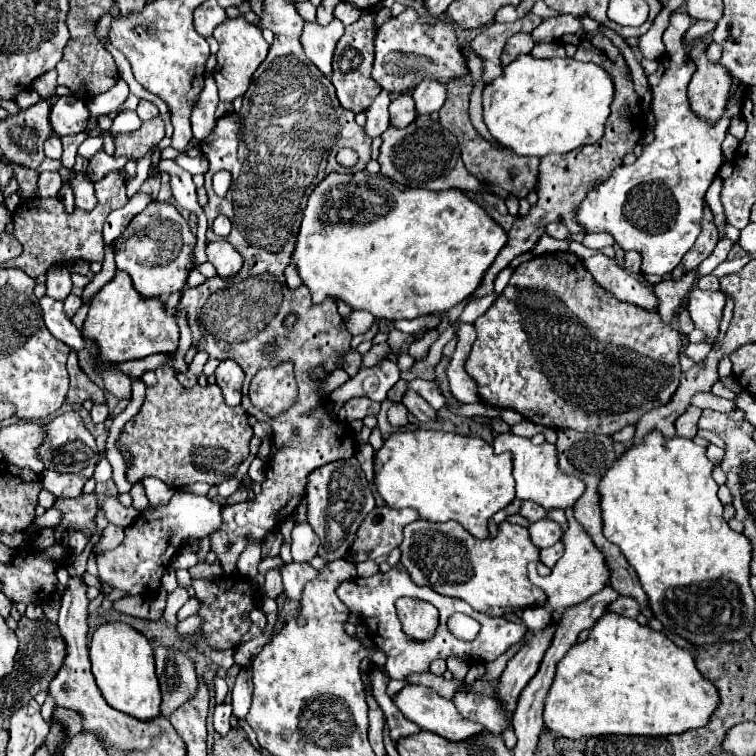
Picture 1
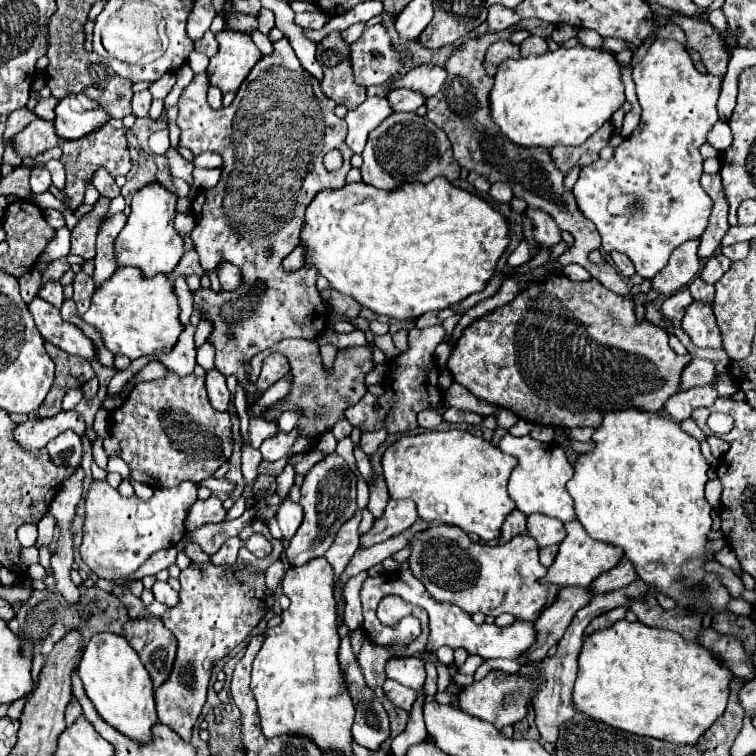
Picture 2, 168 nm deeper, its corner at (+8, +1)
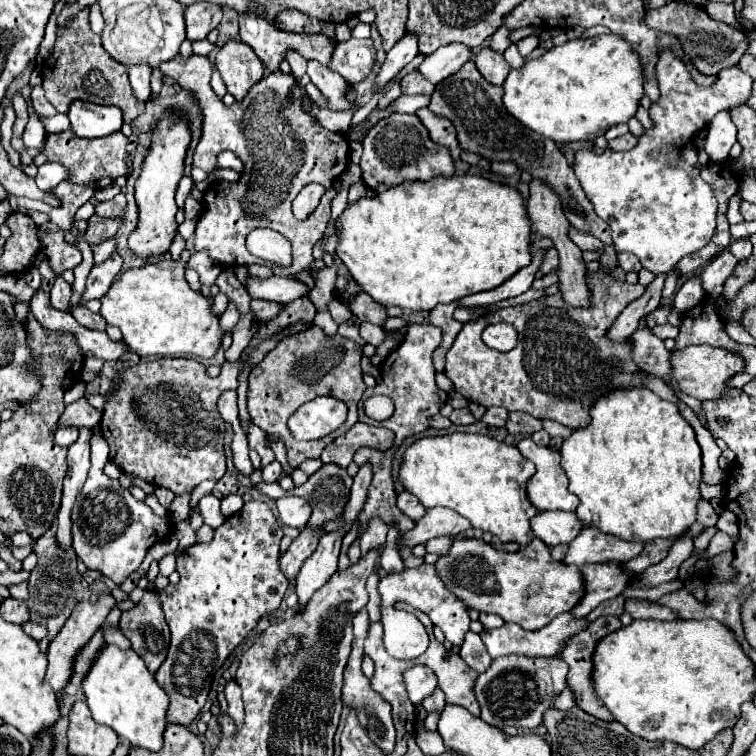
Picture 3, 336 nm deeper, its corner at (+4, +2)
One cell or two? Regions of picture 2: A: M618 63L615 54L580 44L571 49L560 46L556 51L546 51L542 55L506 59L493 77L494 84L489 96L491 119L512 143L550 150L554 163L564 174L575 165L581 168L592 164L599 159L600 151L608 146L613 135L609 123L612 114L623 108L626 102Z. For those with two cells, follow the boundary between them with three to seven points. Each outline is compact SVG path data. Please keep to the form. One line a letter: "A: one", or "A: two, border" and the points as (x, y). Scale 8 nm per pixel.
A: two, border (608, 122), (605, 122), (580, 144), (557, 145), (550, 150)

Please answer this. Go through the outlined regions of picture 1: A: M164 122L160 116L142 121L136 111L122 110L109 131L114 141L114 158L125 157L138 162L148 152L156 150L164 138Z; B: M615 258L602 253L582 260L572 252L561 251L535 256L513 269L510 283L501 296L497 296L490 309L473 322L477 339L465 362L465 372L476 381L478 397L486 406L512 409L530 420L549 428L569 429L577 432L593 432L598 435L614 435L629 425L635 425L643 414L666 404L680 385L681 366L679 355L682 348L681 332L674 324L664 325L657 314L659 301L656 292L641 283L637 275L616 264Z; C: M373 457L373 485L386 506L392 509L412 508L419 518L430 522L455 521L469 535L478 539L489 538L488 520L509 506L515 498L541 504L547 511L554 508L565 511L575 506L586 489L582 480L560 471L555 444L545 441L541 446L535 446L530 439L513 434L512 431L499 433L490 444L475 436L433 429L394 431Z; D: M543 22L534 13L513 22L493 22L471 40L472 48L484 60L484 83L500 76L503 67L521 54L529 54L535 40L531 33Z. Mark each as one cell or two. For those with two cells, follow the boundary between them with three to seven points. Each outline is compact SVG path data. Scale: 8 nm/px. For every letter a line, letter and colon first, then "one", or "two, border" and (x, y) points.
A: two, border (143, 121), (135, 130), (127, 132), (114, 131), (111, 133)
B: two, border (583, 260), (583, 265), (592, 278), (616, 298), (631, 302), (649, 312), (656, 312)
C: two, border (490, 444), (495, 453), (506, 452), (511, 457), (515, 497)
D: two, border (530, 33), (519, 31), (514, 33), (505, 42), (500, 54), (503, 66)

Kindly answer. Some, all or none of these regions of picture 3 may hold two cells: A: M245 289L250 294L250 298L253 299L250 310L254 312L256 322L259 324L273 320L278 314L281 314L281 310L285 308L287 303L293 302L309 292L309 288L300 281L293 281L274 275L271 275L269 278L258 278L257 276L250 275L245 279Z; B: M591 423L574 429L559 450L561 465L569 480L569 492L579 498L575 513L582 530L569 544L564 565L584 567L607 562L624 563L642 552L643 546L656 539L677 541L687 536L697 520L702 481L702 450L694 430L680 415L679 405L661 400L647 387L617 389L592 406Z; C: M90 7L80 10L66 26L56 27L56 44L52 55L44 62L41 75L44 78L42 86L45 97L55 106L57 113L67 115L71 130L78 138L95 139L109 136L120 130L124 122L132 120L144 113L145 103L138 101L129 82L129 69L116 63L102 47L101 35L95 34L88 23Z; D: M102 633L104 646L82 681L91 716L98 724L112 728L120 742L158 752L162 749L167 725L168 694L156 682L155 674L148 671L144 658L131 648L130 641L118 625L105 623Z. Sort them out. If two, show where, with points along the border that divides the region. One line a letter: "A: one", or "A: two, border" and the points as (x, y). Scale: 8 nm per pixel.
A: two, border (253, 299), (273, 300), (285, 304)
B: two, border (582, 527), (595, 527), (603, 533), (628, 541), (639, 541), (644, 544)
C: two, border (67, 114), (68, 106), (75, 99), (83, 99), (115, 105), (124, 121)
D: two, border (105, 643), (113, 643), (121, 649), (130, 648)

